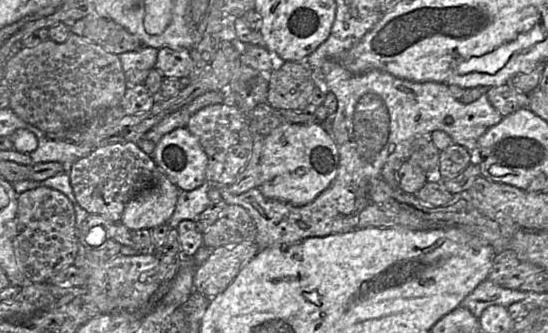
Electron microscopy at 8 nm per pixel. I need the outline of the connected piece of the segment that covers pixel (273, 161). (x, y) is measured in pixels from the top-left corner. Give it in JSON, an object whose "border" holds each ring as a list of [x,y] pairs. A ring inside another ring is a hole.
{"border":[[[284,123],[264,138],[258,189],[268,198],[296,206],[312,202],[337,175],[338,148],[322,123]]]}

